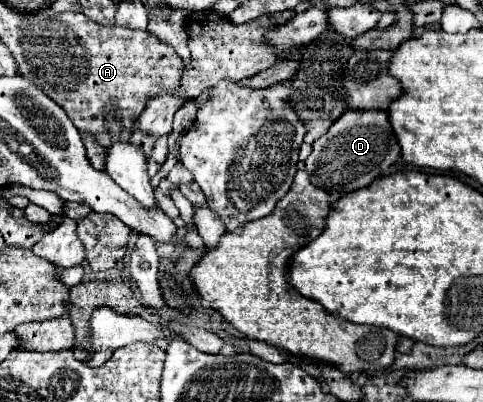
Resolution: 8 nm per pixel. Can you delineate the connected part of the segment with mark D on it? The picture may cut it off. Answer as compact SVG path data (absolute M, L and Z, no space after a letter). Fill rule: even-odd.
M346 111L342 113L316 143L312 145L310 157L304 161L310 181L334 197L348 195L356 189L368 187L378 179L396 159L400 147L388 121L386 111Z

